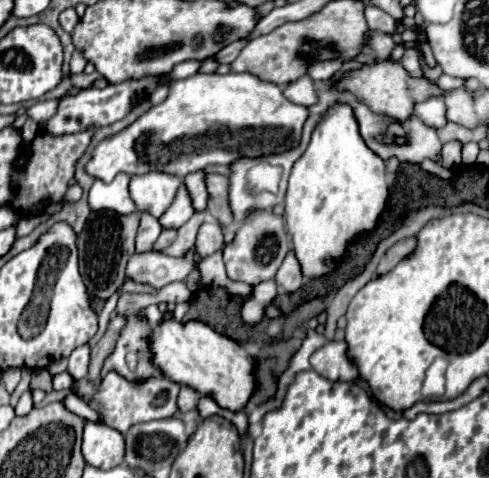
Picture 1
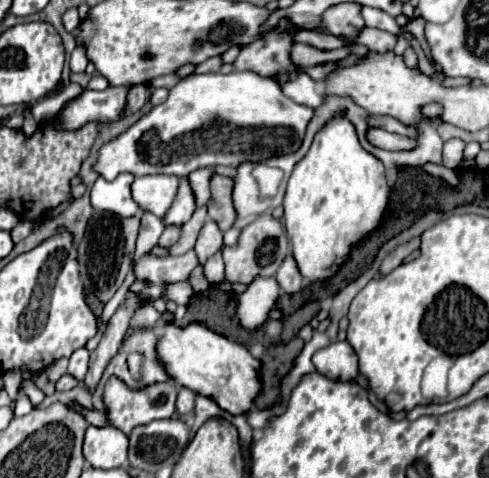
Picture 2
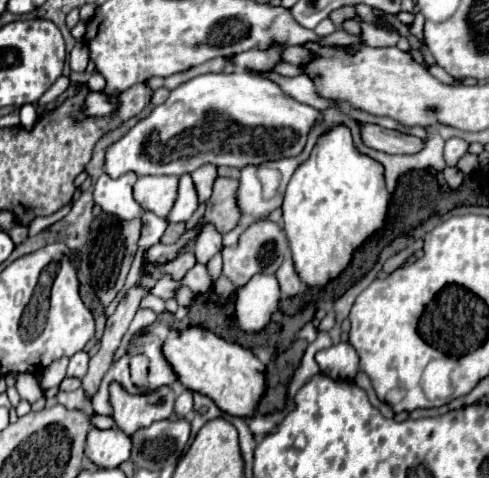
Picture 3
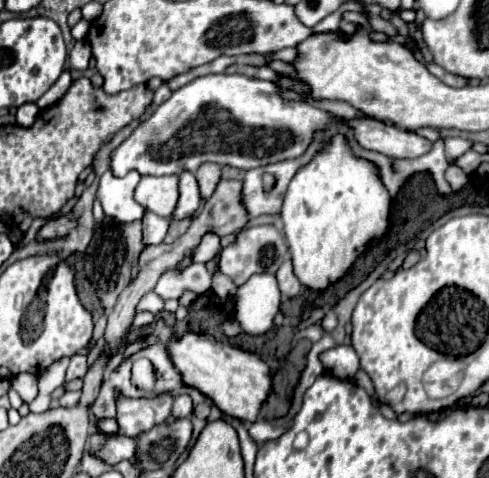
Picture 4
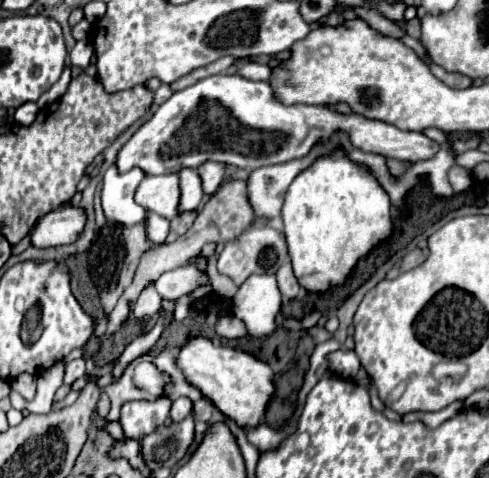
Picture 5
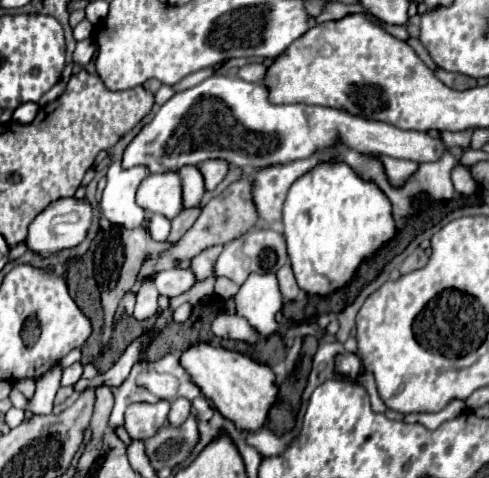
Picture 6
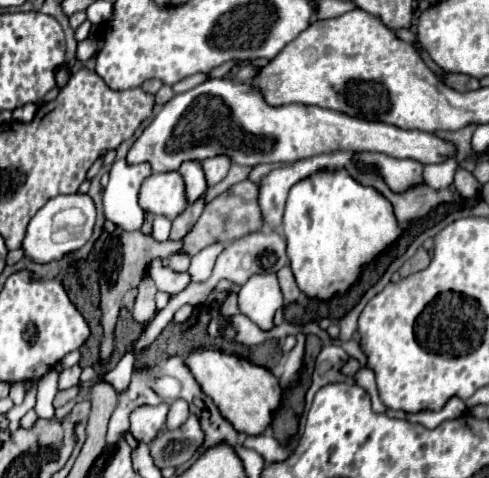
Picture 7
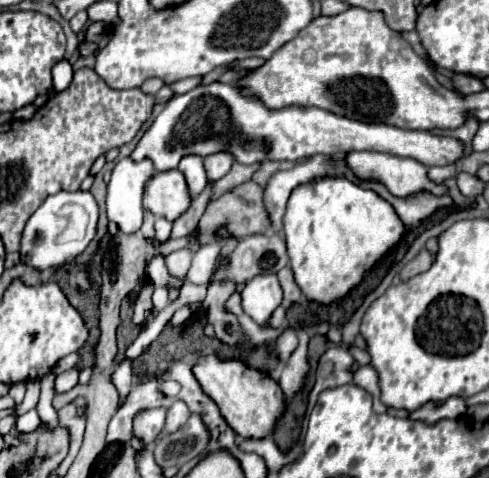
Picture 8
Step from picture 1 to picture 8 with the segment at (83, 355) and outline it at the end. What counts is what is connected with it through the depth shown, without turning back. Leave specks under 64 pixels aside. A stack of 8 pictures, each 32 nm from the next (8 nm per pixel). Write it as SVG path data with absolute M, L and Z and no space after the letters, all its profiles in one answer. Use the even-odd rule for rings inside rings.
M70 368L70 370L62 372L62 374L58 374L56 392L68 392L70 388L74 388L78 384L78 374L80 374L78 368Z

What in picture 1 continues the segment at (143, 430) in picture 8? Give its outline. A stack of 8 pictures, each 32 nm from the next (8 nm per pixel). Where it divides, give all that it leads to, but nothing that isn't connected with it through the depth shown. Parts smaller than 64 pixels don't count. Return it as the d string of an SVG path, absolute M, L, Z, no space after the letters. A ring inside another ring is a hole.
M110 370L98 382L90 382L88 378L74 380L72 390L76 390L84 400L94 404L100 414L100 420L104 424L108 424L110 428L116 428L118 432L126 432L130 426L140 424L140 422L170 418L178 412L176 398L180 392L180 384L176 384L164 376L154 376L154 378L132 382L132 380L126 380L124 376L120 376L116 370Z

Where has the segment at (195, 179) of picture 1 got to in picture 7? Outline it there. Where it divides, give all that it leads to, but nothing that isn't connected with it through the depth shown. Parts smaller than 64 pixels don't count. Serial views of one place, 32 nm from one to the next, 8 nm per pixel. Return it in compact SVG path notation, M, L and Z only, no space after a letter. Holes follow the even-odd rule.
M214 156L214 158L208 158L208 160L202 160L202 170L204 170L204 176L206 176L206 186L212 188L216 186L230 170L232 162L226 158L226 156Z

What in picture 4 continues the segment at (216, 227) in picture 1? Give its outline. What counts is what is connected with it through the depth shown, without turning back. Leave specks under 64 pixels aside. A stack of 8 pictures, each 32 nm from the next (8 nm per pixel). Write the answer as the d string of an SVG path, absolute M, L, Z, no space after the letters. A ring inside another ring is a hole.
M208 232L208 234L202 236L202 242L196 248L198 252L192 256L192 260L206 264L206 262L210 262L220 252L220 248L222 248L220 246L220 236L216 236L214 232Z

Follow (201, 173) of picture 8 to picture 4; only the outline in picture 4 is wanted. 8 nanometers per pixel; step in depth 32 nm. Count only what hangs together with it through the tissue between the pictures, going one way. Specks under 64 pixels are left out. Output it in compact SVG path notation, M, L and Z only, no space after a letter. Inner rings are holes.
M182 172L180 174L180 198L176 204L176 212L172 214L174 220L184 220L190 218L196 208L200 206L200 192L198 192L198 182L192 172Z

